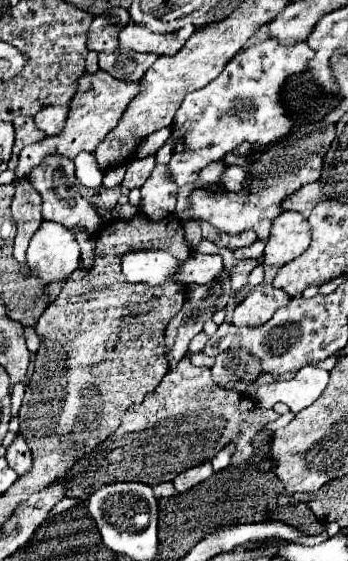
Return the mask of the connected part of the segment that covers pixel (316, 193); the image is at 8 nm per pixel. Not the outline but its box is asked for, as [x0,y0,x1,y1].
[282,181,326,217]

